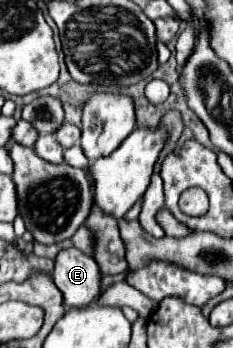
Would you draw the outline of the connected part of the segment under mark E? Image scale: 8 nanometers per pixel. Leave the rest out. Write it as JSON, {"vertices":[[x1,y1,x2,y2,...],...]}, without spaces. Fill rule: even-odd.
{"vertices":[[62,248,54,258,54,270,52,280,58,286,58,290,64,296,66,308,84,308,92,304,100,294,100,270,92,256,80,252,78,248]]}

